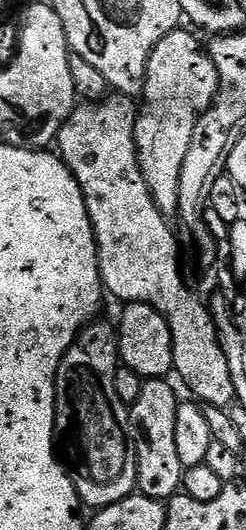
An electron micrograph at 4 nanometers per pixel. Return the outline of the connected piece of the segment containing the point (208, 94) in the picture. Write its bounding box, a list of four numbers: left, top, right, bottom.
[136,27,220,219]

